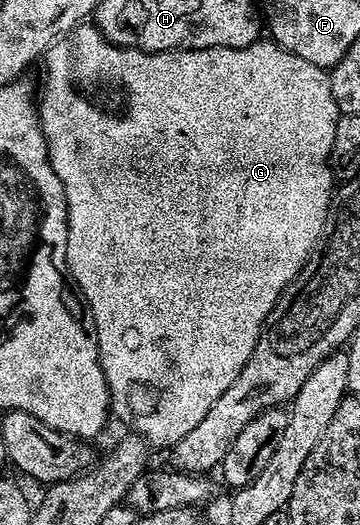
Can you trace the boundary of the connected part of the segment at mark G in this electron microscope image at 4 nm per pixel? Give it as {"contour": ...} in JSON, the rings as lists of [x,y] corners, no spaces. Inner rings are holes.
{"contour":[[[83,22],[83,36],[75,36],[75,40],[83,40],[83,56],[71,56],[71,52],[67,52],[67,48],[63,48],[63,43],[59,39],[47,49],[45,59],[55,66],[57,78],[41,80],[43,93],[40,91],[37,96],[39,125],[47,143],[47,157],[53,166],[53,174],[57,174],[57,178],[61,178],[61,186],[65,190],[67,271],[95,327],[99,343],[99,361],[101,362],[101,370],[105,374],[105,382],[111,391],[110,411],[113,413],[114,419],[116,416],[127,427],[127,430],[146,440],[152,449],[170,450],[177,442],[181,442],[181,438],[185,438],[185,434],[189,434],[189,430],[193,430],[193,426],[197,426],[197,422],[201,422],[201,418],[205,418],[205,414],[209,414],[209,406],[213,406],[213,402],[217,402],[217,398],[221,398],[221,394],[225,394],[225,390],[229,390],[229,386],[233,386],[237,374],[241,374],[241,366],[245,366],[245,362],[249,362],[249,354],[253,354],[253,346],[257,346],[257,338],[261,334],[263,323],[266,322],[267,316],[279,300],[280,294],[287,289],[287,284],[303,269],[305,262],[311,257],[311,251],[315,249],[315,243],[319,241],[319,235],[325,226],[327,208],[331,204],[333,195],[333,183],[331,184],[333,173],[329,161],[333,146],[333,134],[337,130],[337,122],[341,113],[333,98],[328,69],[313,66],[313,62],[305,62],[305,58],[297,58],[297,54],[287,52],[274,42],[266,42],[267,44],[256,42],[247,48],[196,48],[177,52],[143,52],[139,48],[119,48],[115,44],[110,44],[91,22]],[[71,60],[75,60],[75,64],[79,64],[79,68],[83,68],[83,72],[79,72],[79,80],[87,80],[87,76],[91,76],[91,80],[95,80],[95,84],[99,84],[99,88],[107,88],[107,92],[111,92],[111,88],[115,88],[115,100],[123,100],[121,115],[111,116],[111,112],[99,112],[99,108],[87,108],[87,104],[83,104],[83,100],[79,100],[79,96],[75,96],[75,92],[71,92],[71,88],[67,88],[67,84],[71,84],[71,80],[67,80],[67,76],[71,76]]]}

